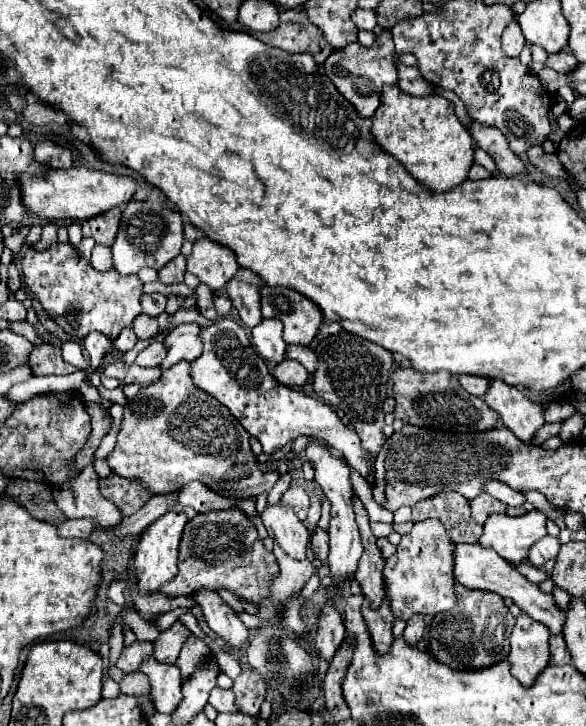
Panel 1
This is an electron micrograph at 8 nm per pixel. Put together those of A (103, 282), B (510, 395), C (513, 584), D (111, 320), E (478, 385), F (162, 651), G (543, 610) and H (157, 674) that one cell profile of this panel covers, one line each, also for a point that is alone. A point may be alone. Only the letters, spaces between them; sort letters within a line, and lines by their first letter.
A D
B
C G
E
F
H

